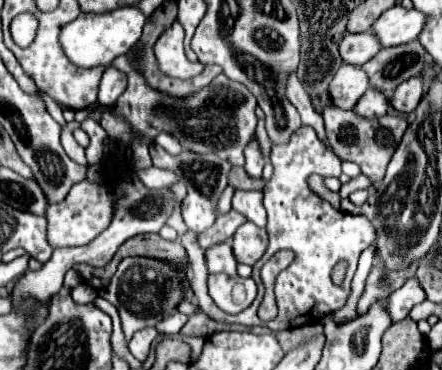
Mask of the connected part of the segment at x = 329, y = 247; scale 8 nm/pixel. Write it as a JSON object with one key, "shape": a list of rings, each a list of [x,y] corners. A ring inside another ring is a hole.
{"shape":[[[301,126],[287,144],[277,144],[271,150],[271,164],[273,164],[273,176],[263,188],[263,204],[267,210],[267,232],[269,232],[269,248],[265,250],[263,258],[253,266],[253,276],[259,286],[255,302],[231,316],[225,314],[223,310],[215,308],[215,302],[207,294],[207,264],[205,264],[205,250],[197,242],[197,234],[187,230],[185,234],[179,236],[179,242],[187,250],[191,270],[191,288],[197,296],[199,308],[209,314],[213,320],[219,322],[235,322],[235,324],[247,324],[247,326],[267,326],[271,330],[289,330],[303,326],[307,322],[319,322],[325,312],[333,312],[345,306],[349,294],[351,294],[351,280],[357,270],[357,260],[359,254],[375,242],[375,228],[367,220],[367,216],[353,216],[341,210],[335,210],[329,202],[321,200],[317,194],[313,194],[307,186],[307,178],[311,174],[321,174],[321,176],[339,176],[341,174],[341,160],[329,152],[323,142],[317,138],[315,130],[309,126]],[[277,250],[293,250],[295,260],[291,262],[289,268],[285,268],[275,282],[275,294],[277,294],[277,306],[279,314],[271,322],[261,322],[257,316],[257,306],[263,300],[265,286],[259,280],[259,270],[261,266],[277,252]],[[337,262],[349,262],[349,272],[345,274],[345,280],[341,286],[333,284],[331,280],[331,270],[335,268]]]}

